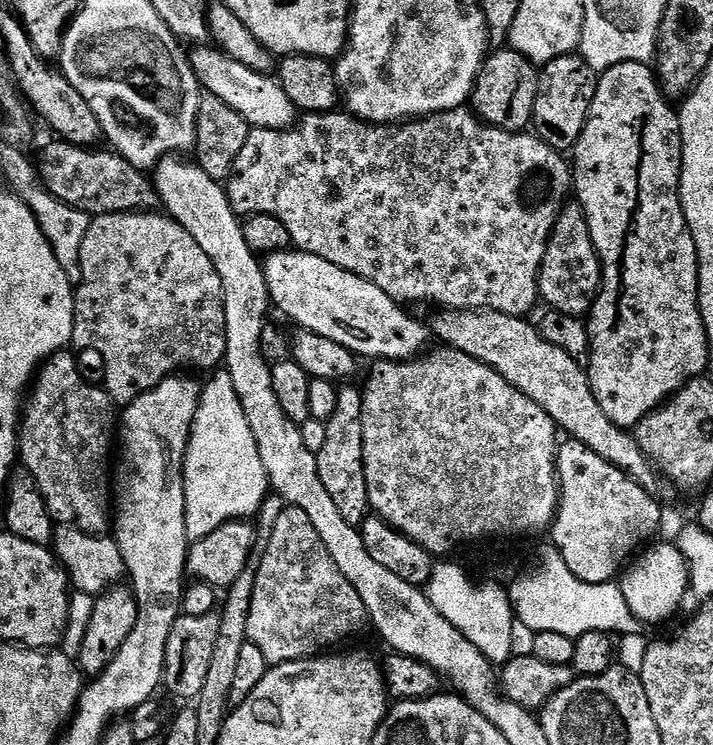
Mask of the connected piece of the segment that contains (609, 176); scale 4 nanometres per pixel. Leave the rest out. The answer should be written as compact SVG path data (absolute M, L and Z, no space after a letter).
M622 62L599 73L588 121L574 149L574 155L576 155L576 160L574 159L574 196L580 209L583 210L584 216L592 216L592 229L588 233L596 248L623 248L626 251L630 246L632 233L637 229L636 210L640 208L638 206L638 200L640 200L638 188L642 188L642 182L638 182L638 168L642 168L642 158L640 158L642 154L638 150L636 134L640 132L640 122L646 116L646 108L642 108L642 106L652 106L654 110L664 110L664 112L670 110L670 114L678 114L664 89L661 88L657 73L647 63Z

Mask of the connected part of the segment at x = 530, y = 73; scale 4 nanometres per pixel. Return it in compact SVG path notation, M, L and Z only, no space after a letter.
M506 48L494 52L487 57L476 80L473 97L480 98L478 114L485 123L496 127L508 131L525 131L531 125L534 102L537 101L539 71L531 60L516 49Z

